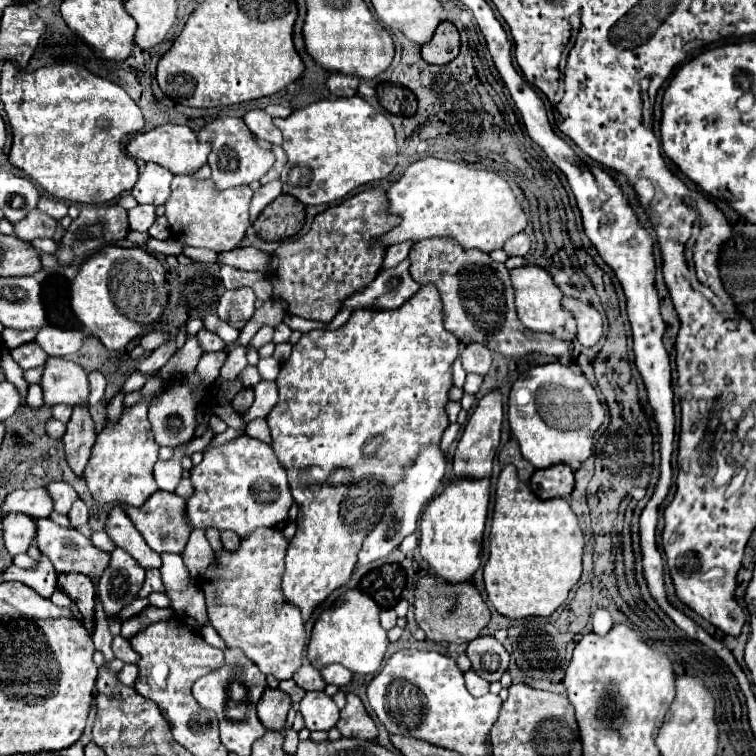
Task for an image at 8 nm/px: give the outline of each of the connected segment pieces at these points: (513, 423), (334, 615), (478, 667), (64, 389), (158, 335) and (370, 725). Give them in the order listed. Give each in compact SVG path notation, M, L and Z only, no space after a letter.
M559 362L535 366L513 382L507 418L523 458L535 468L541 468L535 470L529 480L531 490L539 498L567 498L573 490L573 470L567 464L581 464L593 454L593 434L605 418L597 392L589 380Z
M351 588L345 592L345 600L319 614L307 646L307 660L315 668L341 664L355 674L373 674L385 656L387 644L387 632L379 624L379 606L365 592Z
M479 636L467 646L467 658L471 660L471 668L485 678L487 682L497 682L505 674L509 666L509 654L503 644L493 636Z
M49 358L43 366L41 376L43 402L49 406L55 404L83 404L89 396L87 374L79 364L67 358Z
M149 332L139 340L139 346L143 346L143 350L155 350L159 346L159 342L163 342L163 338L167 338L167 332Z
M347 694L347 704L341 710L341 718L337 722L337 728L347 738L359 738L359 740L375 740L377 738L377 726L365 712L365 706L355 694Z

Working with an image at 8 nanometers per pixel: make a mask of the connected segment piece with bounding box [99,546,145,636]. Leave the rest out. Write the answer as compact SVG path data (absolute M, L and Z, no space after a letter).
M119 546L109 556L109 566L99 580L99 592L109 616L109 630L113 636L119 636L121 624L113 622L113 618L119 614L121 608L137 598L137 592L141 590L145 580L145 568L139 566L139 562L135 562L135 558L123 552L123 548Z

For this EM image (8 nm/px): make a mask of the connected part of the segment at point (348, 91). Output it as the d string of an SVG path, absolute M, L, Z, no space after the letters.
M329 72L329 76L327 76L327 88L329 88L329 92L333 96L339 96L339 98L355 96L359 82L361 82L359 78L347 76L347 74L341 74L341 72Z

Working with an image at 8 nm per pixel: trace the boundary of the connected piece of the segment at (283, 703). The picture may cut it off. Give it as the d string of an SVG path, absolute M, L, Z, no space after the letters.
M267 688L257 704L259 720L267 730L283 730L289 706L291 706L291 698L287 692L279 688Z

